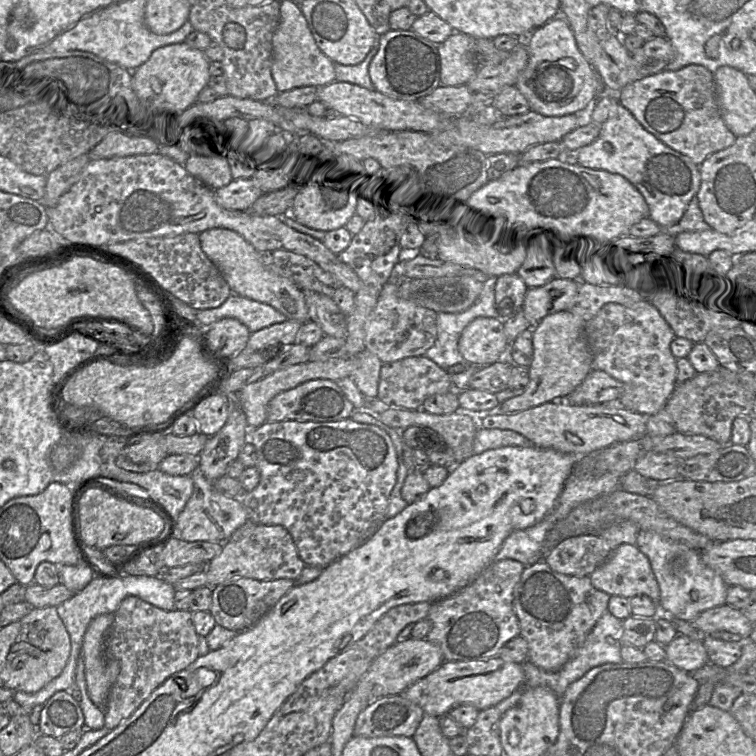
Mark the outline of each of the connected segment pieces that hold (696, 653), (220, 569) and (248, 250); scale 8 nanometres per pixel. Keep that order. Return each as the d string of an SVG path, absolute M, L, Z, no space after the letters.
M682 634L666 646L666 660L686 672L698 670L709 662L703 642Z
M255 524L239 541L226 541L222 552L206 564L210 587L236 578L260 581L291 579L296 581L306 564L298 554L291 534L281 525Z
M213 228L200 233L199 240L201 249L219 269L231 293L269 304L284 314L287 320L300 323L310 321L303 291L288 278L271 270L267 265L266 256L256 250L239 233L224 228Z

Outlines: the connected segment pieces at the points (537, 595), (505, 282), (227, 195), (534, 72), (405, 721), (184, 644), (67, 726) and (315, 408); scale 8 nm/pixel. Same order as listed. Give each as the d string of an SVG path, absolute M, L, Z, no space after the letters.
M544 560L525 566L514 589L513 607L520 635L528 643L527 661L547 672L560 670L606 612L609 598L609 594L593 587L589 576L555 572Z
M517 272L496 277L493 280L493 288L498 318L502 320L522 308L529 289Z
M253 178L233 180L229 185L214 191L217 204L231 211L247 211L264 193Z
M556 16L535 29L526 39L528 62L515 86L529 103L531 111L544 116L580 114L583 121L591 106L606 92L595 69L580 52L568 22Z
M402 694L383 697L358 715L353 735L365 738L412 738L424 714L420 706Z
M137 596L126 597L114 612L114 621L106 639L106 656L119 663L120 673L107 699L104 727L111 731L119 726L169 677L191 665L199 657L198 637L190 610L166 611Z
M69 691L54 694L44 705L37 734L60 739L65 734L85 729L85 718L80 703Z
M314 379L281 392L271 399L267 406L267 421L331 422L350 418L355 410L354 405L347 399L336 381Z

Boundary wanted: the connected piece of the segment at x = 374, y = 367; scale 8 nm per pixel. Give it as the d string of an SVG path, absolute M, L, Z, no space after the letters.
M367 349L355 357L360 360L360 366L350 378L365 397L376 398L383 362L377 355Z

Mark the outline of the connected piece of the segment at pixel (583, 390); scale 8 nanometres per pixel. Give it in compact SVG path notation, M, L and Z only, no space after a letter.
M591 370L584 381L566 398L571 404L588 405L616 401L623 383L602 370Z

